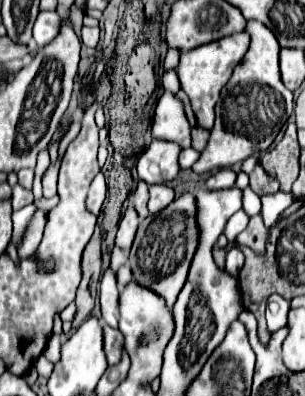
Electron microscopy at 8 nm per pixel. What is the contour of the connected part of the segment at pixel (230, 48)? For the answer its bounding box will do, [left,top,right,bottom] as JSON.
[176,34,246,130]

